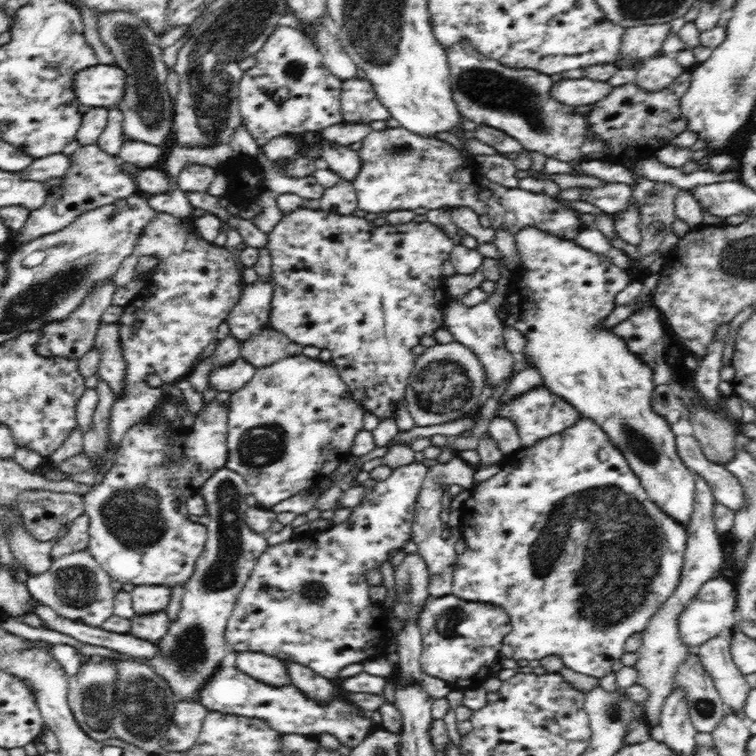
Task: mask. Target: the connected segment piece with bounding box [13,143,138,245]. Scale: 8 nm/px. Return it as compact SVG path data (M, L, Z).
M97 143L77 148L69 156L69 161L70 168L63 176L62 186L48 188L46 202L32 210L26 223L13 234L18 244L24 245L40 236L59 232L86 212L115 204L138 193L134 177L122 169L120 158L108 155Z

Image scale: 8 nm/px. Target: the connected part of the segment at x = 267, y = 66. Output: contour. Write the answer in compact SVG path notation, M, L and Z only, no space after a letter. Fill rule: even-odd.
M278 25L255 55L255 65L244 71L240 78L238 100L243 125L252 134L258 146L262 147L272 138L284 135L297 138L303 144L305 132L320 132L323 128L343 122L340 110L342 81L326 68L323 54L310 36L302 30ZM278 88L289 90L289 98L279 105L272 101L271 96Z

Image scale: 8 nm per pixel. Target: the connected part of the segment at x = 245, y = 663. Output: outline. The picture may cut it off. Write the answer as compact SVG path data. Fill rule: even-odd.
M236 652L235 666L244 673L265 684L282 688L292 685L288 675L288 662L263 652Z

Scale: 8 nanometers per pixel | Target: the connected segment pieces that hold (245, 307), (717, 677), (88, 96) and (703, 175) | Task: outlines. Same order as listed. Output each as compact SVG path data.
M272 276L266 282L256 280L252 284L242 284L240 300L227 318L232 337L244 342L268 327L273 292Z
M731 634L714 636L695 649L728 710L743 715L750 687L731 658Z
M114 64L85 68L74 75L73 91L83 109L89 107L116 108L125 89L125 72Z
M655 157L639 159L635 164L635 172L654 182L662 182L688 191L701 185L715 184L715 182L732 182L740 180L737 170L724 171L723 173L712 172L712 170L698 170L684 173L681 168L672 168L662 164Z

